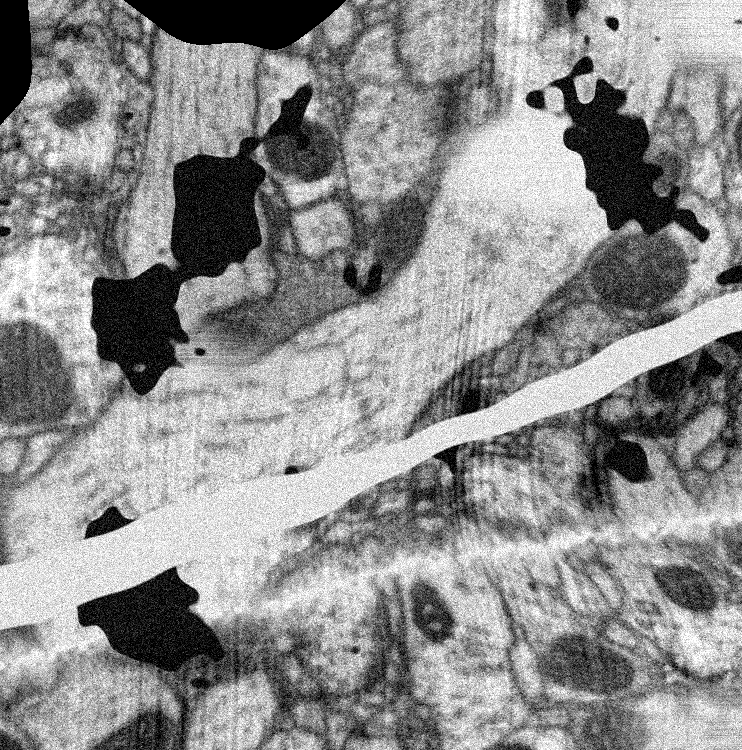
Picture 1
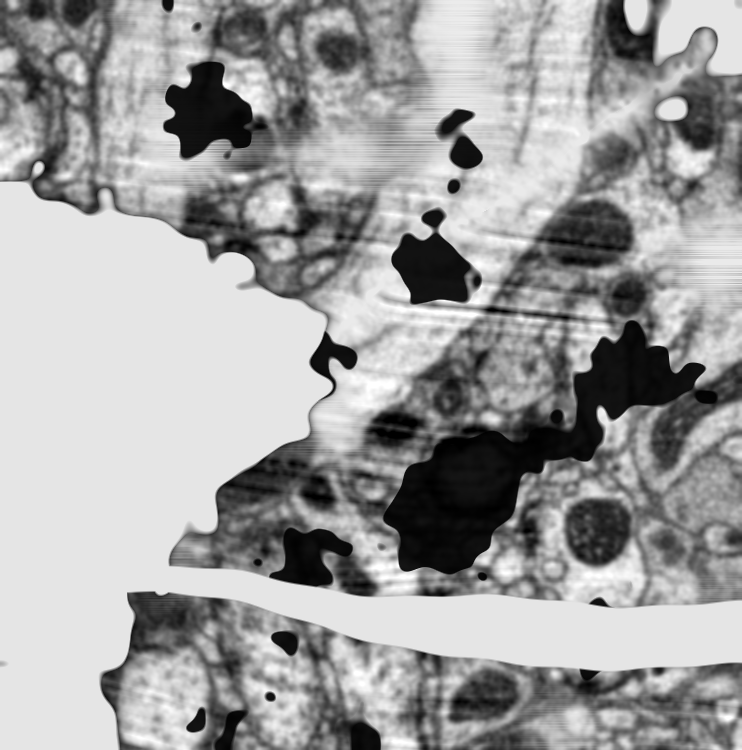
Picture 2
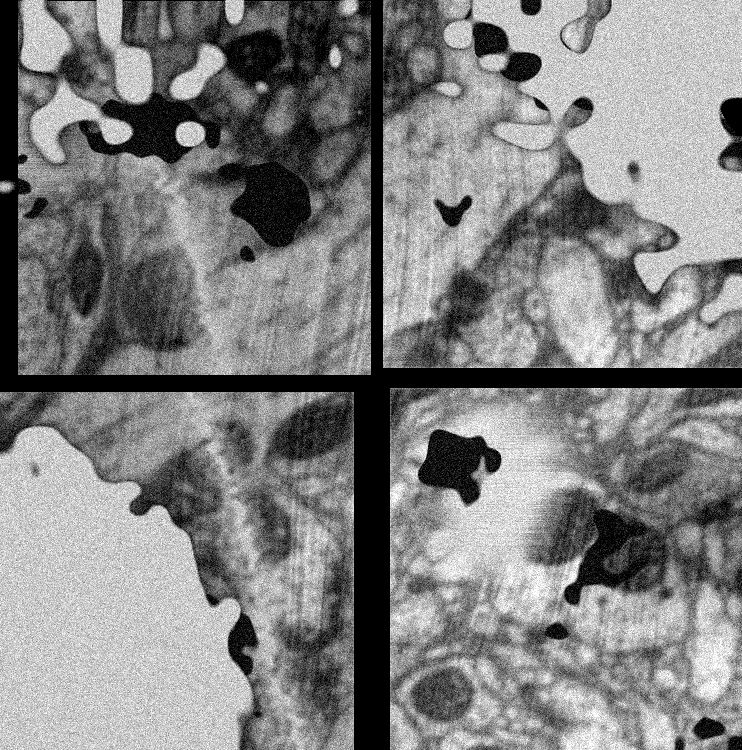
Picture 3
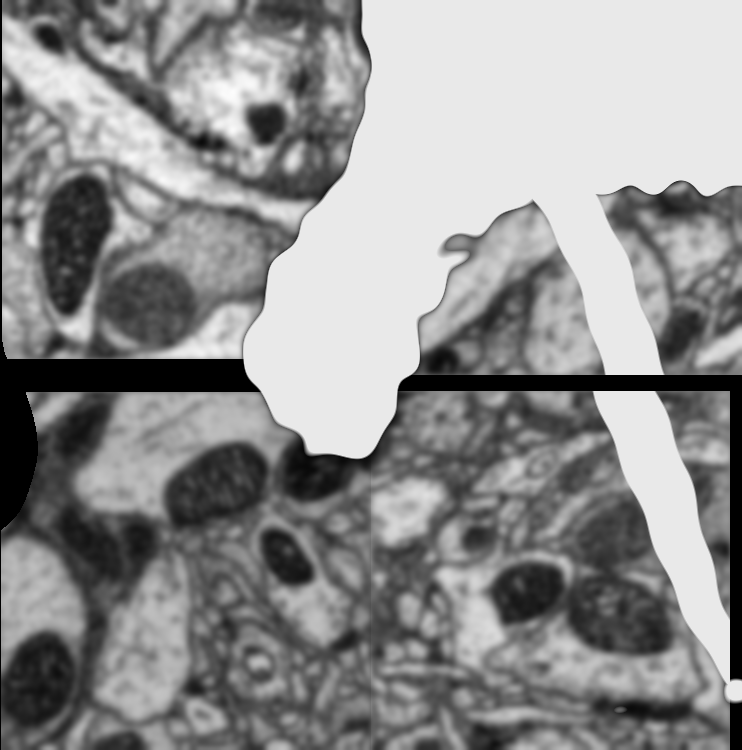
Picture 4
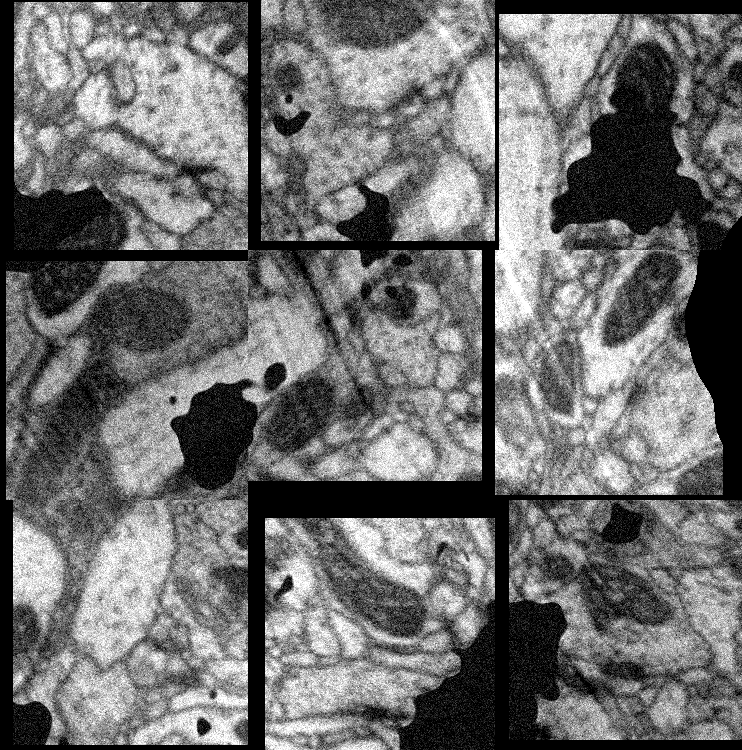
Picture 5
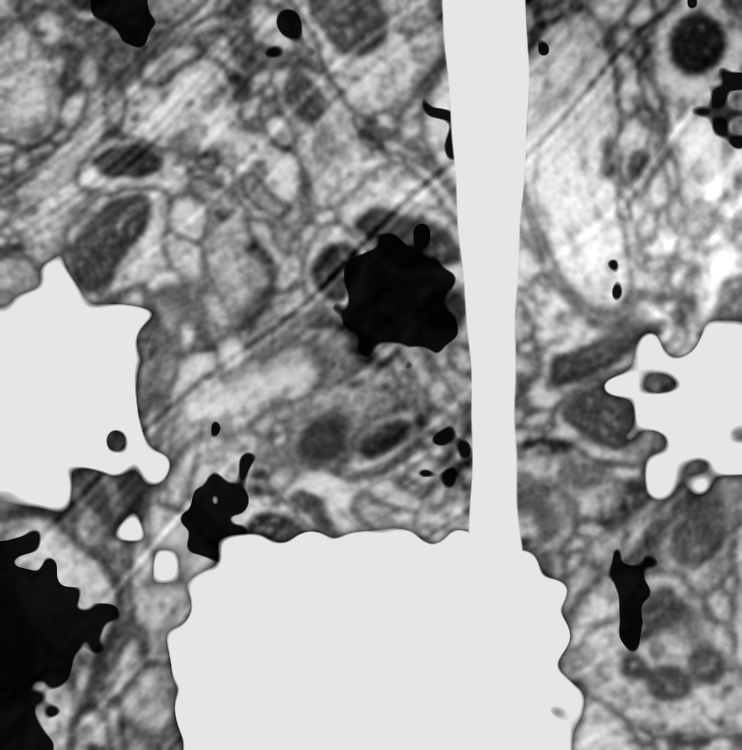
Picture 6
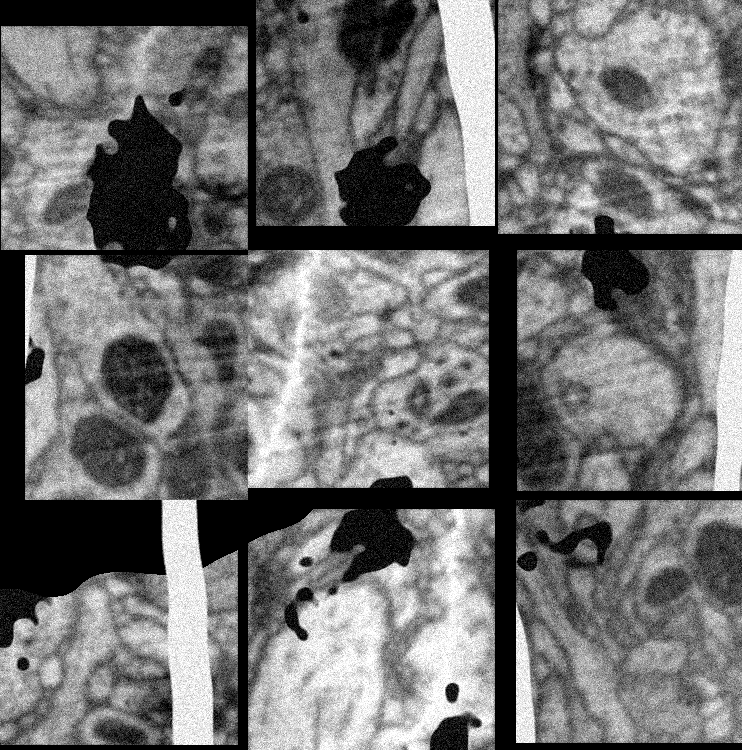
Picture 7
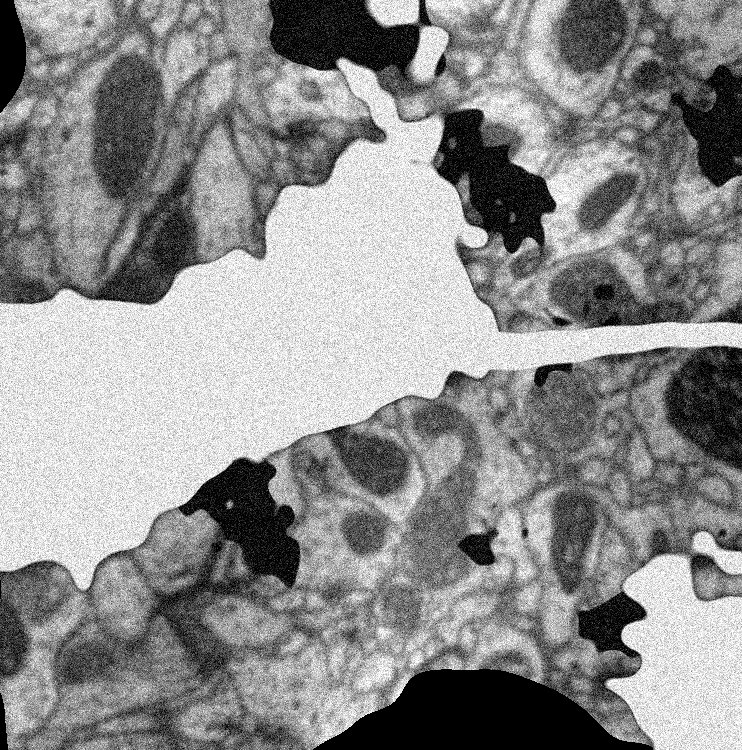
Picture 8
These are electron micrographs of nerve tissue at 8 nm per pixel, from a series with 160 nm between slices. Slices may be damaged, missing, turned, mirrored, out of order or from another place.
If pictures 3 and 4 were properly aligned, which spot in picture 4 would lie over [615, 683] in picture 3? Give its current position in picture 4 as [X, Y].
[605, 728]

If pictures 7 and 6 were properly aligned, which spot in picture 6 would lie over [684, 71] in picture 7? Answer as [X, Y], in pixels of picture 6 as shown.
[406, 1]

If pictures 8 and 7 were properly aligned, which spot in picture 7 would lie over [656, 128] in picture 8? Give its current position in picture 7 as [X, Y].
[162, 73]

